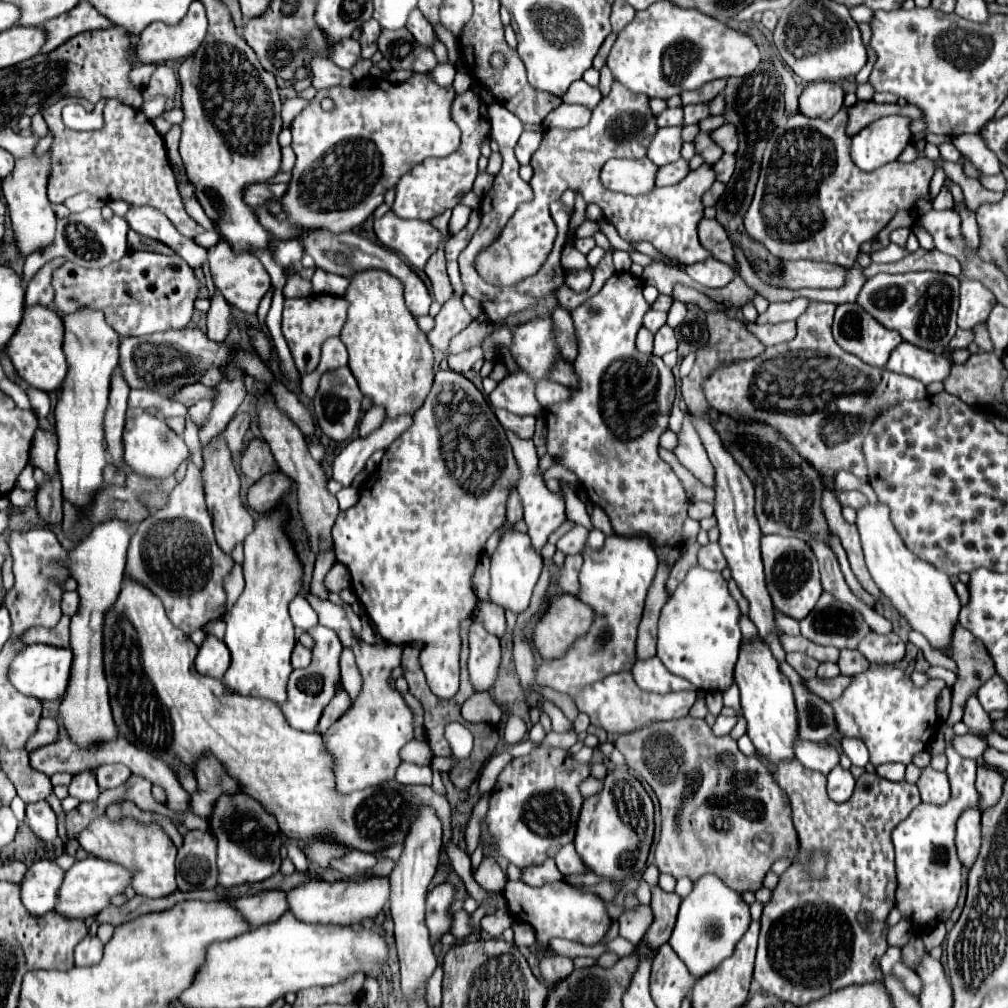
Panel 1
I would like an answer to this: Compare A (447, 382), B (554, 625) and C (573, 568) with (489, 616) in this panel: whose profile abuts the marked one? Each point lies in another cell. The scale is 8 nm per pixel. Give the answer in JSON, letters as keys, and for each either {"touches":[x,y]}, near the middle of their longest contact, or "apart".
{"A":{"touches":[474,610]},"B":"apart","C":"apart"}

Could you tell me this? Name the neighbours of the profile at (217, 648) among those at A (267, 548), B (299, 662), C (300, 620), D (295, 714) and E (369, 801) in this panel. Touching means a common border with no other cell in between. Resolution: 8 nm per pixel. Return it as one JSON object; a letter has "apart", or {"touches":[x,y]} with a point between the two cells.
{"A":{"touches":[230,657]},"B":"apart","C":"apart","D":"apart","E":{"touches":[200,672]}}

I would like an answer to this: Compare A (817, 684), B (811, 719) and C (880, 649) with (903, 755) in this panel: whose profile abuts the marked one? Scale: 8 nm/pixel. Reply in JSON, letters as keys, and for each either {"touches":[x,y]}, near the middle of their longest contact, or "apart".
{"A":{"touches":[843,691]},"B":{"touches":[833,720]},"C":{"touches":[886,663]}}

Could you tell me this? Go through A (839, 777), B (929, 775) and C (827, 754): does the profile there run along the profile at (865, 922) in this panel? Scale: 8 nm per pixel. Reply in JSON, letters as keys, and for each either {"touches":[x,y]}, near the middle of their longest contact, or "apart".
{"A":{"touches":[834,800]},"B":{"touches":[918,792]},"C":{"touches":[810,768]}}

